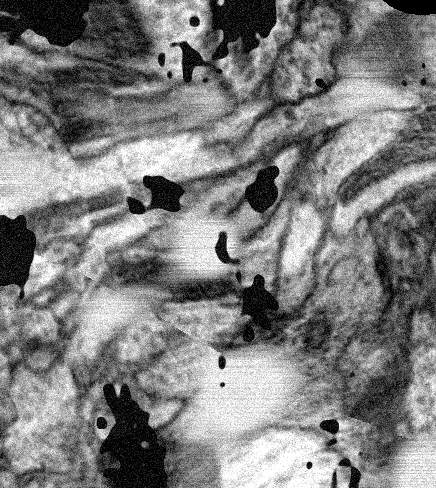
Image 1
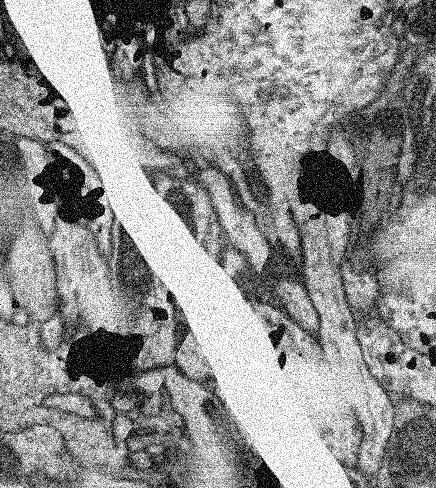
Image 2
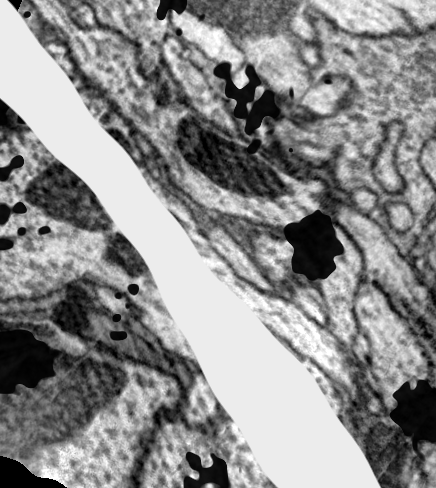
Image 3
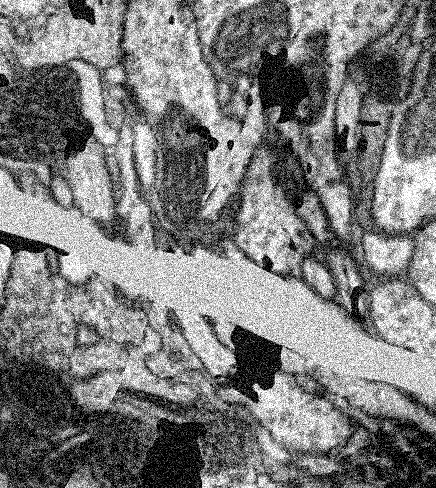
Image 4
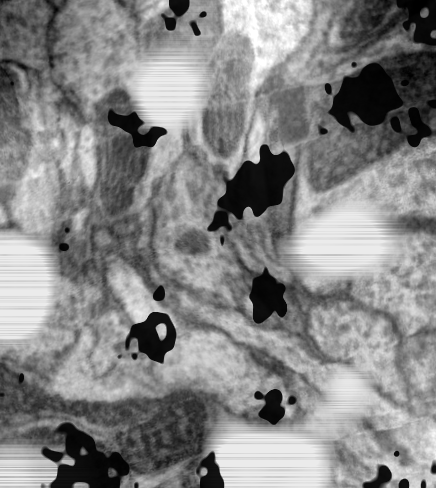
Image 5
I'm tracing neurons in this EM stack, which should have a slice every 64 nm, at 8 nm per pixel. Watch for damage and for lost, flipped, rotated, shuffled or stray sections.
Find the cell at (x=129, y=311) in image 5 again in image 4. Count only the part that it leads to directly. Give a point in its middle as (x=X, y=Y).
(x=217, y=359)

